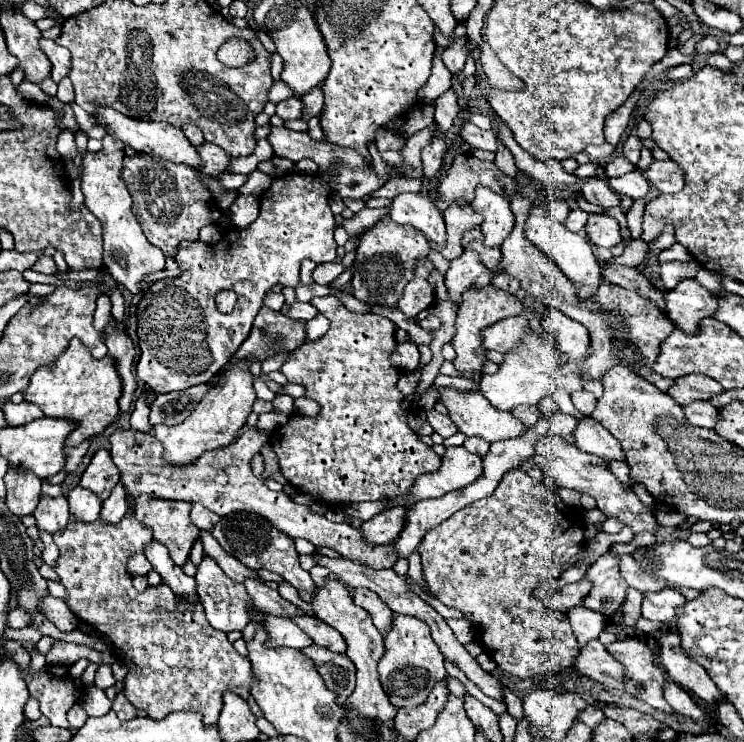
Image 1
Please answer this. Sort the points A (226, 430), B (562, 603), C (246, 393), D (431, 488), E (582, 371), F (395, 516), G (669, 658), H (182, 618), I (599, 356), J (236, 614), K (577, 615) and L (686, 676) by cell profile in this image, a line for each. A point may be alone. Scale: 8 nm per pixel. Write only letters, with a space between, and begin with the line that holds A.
A C
B
D
E I
F
G L
H
J
K

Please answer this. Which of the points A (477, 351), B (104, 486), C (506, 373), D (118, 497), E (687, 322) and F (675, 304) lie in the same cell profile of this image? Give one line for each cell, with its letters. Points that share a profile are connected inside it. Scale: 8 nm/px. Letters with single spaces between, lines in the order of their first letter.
A
B
C
D
E F

